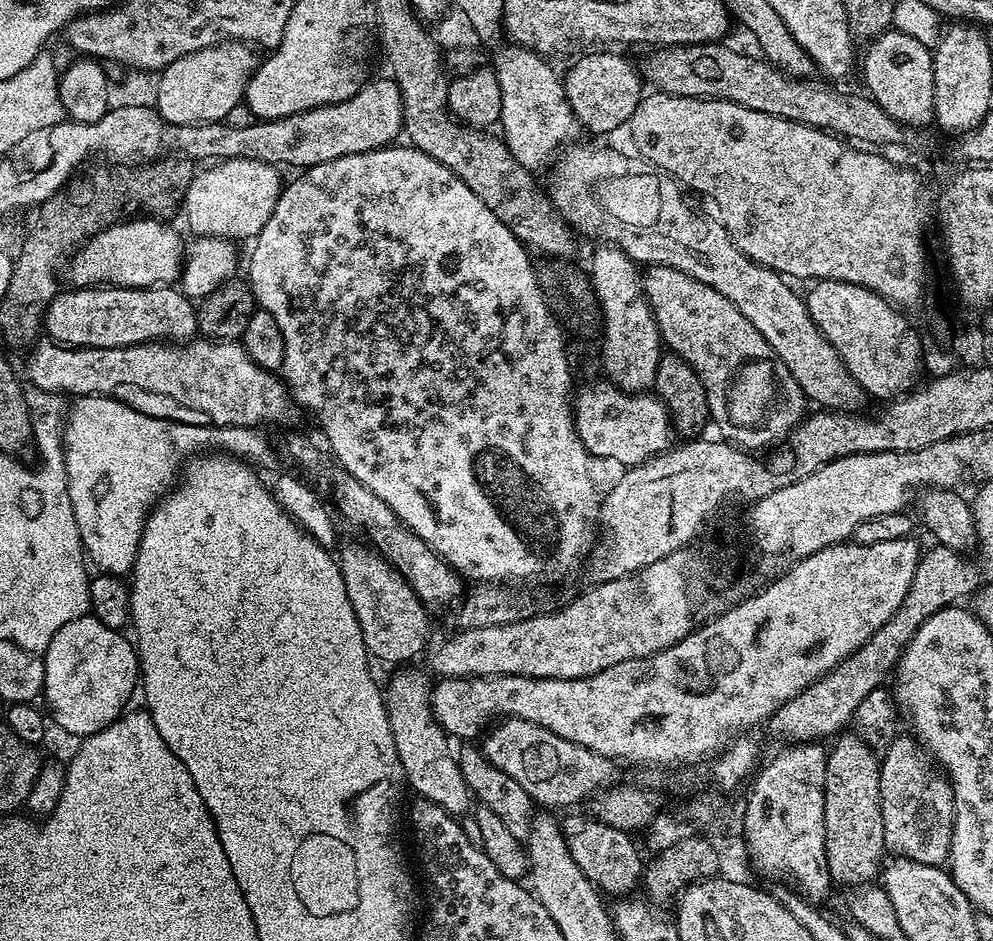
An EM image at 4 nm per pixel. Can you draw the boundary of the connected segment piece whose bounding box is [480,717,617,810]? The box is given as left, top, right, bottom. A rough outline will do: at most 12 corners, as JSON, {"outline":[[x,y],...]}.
{"outline":[[525,719],[480,749],[546,810],[615,781],[609,756]]}

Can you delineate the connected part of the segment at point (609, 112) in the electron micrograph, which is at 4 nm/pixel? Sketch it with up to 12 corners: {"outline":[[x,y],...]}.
{"outline":[[592,50],[562,79],[581,129],[612,132],[642,99],[642,72]]}

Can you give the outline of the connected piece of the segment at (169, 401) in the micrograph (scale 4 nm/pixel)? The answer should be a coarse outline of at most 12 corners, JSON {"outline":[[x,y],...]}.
{"outline":[[235,340],[31,345],[44,394],[218,428],[292,424]]}

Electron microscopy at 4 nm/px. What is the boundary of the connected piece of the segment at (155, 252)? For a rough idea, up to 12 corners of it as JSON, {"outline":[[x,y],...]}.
{"outline":[[125,219],[71,253],[78,288],[179,281],[171,223]]}

